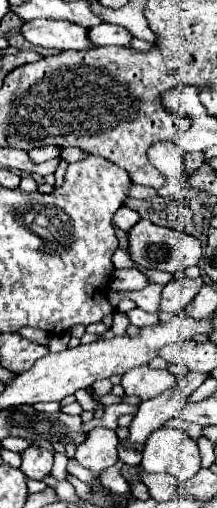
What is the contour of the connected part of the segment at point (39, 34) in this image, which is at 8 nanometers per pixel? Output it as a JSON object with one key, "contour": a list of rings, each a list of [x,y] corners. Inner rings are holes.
{"contour":[[[34,20],[20,28],[24,38],[42,48],[56,48],[56,50],[86,50],[96,48],[88,40],[88,30],[66,20]]]}

